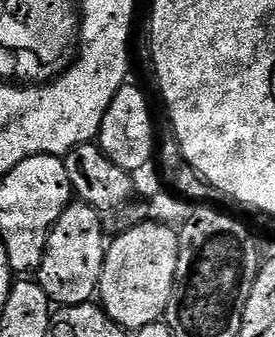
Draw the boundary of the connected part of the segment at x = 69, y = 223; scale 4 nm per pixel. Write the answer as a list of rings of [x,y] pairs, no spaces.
[[[84,201],[70,203],[52,228],[45,256],[37,271],[37,281],[52,303],[62,307],[88,303],[98,291],[107,251],[100,211]]]

